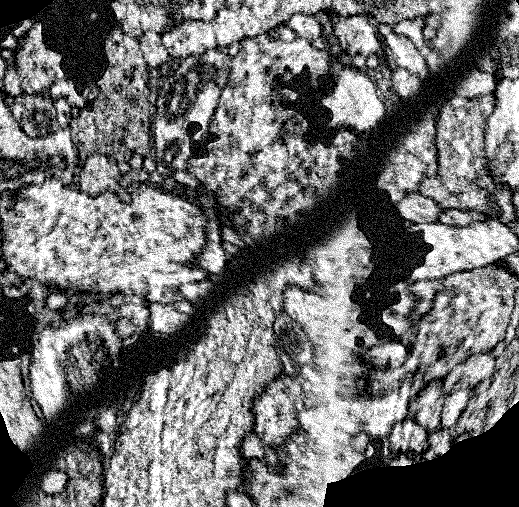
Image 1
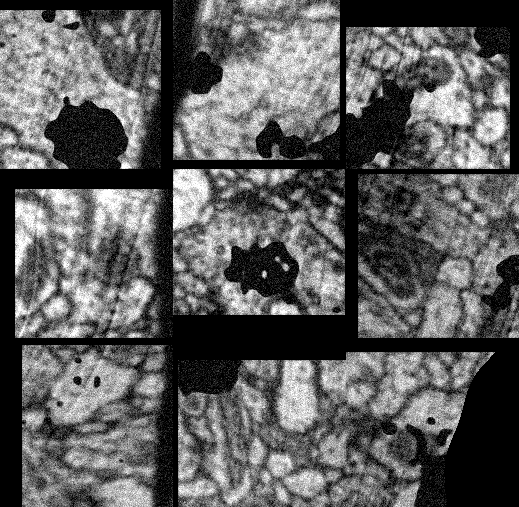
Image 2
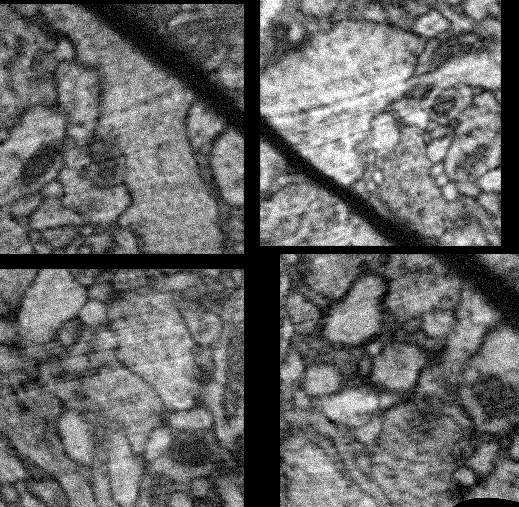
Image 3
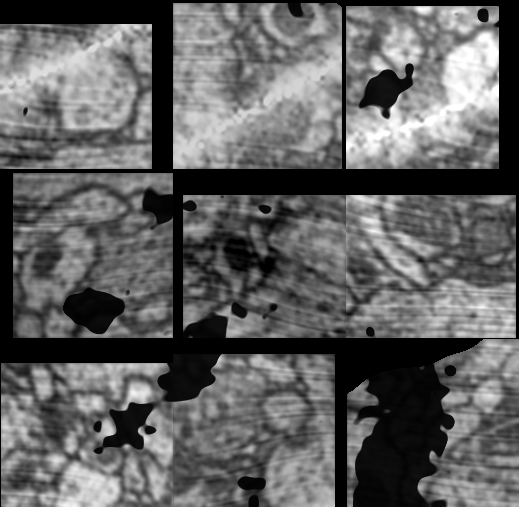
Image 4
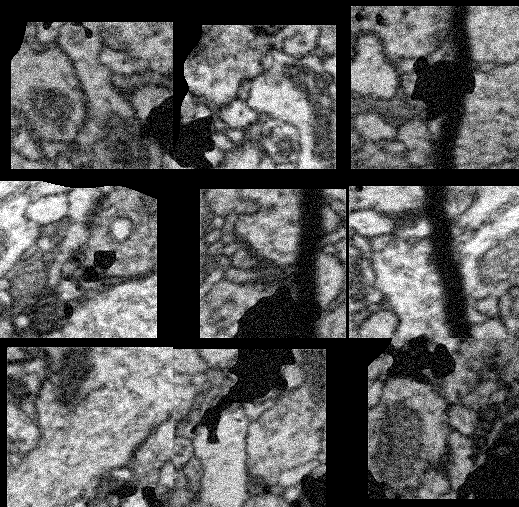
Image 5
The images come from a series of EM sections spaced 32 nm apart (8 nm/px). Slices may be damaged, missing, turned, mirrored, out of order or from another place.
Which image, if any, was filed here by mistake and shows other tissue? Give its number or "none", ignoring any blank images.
none

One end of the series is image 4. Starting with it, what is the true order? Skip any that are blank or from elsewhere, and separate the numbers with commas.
4, 2, 3, 1, 5

